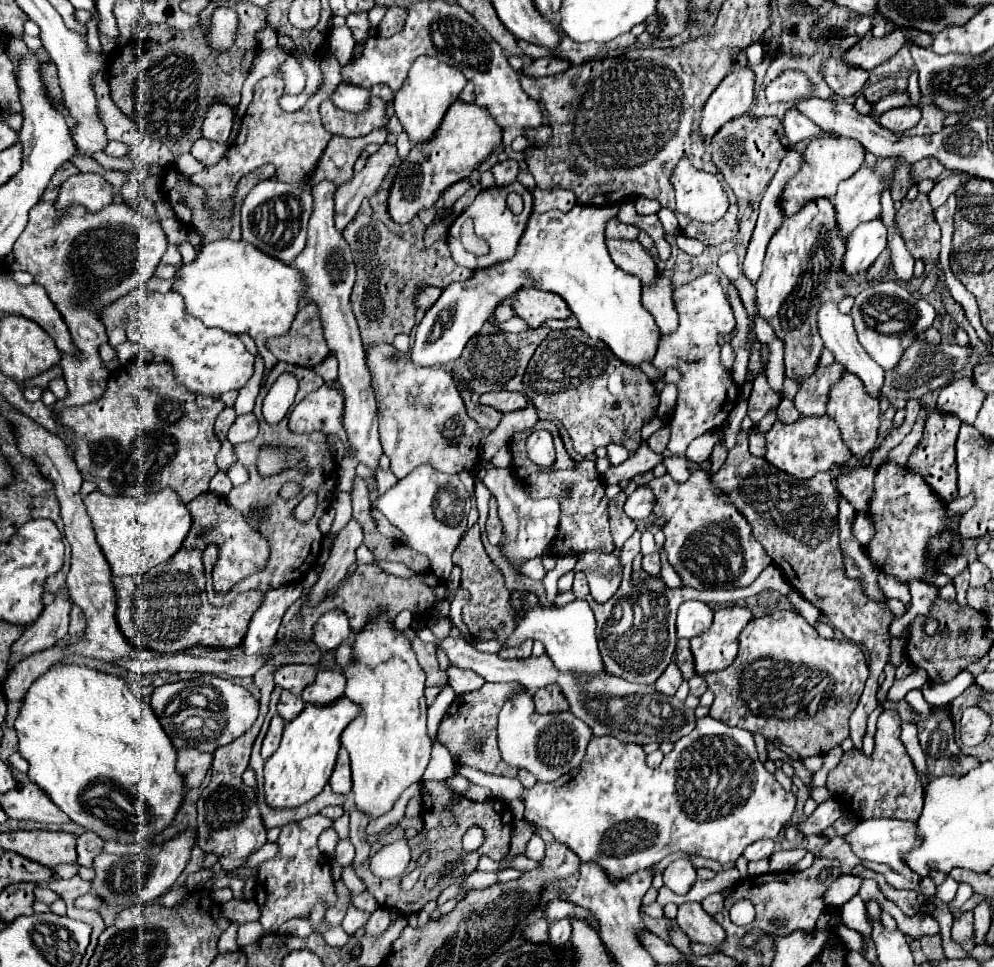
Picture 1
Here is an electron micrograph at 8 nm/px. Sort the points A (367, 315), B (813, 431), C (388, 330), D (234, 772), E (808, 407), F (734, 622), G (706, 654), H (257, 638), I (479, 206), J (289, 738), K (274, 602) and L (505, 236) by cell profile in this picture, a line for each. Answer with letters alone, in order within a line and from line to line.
A C
B
D
E
F G
H K
I L
J

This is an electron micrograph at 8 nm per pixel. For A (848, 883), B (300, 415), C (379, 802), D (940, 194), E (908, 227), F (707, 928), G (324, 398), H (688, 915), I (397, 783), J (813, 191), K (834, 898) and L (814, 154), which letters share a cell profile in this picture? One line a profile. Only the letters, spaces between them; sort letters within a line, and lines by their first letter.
A K
B G
C I
D
E
F H
J L

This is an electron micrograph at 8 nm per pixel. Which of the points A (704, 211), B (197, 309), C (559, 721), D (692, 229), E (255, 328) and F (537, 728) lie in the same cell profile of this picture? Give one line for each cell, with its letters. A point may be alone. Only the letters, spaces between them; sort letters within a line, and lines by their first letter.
A
B E
C F
D

